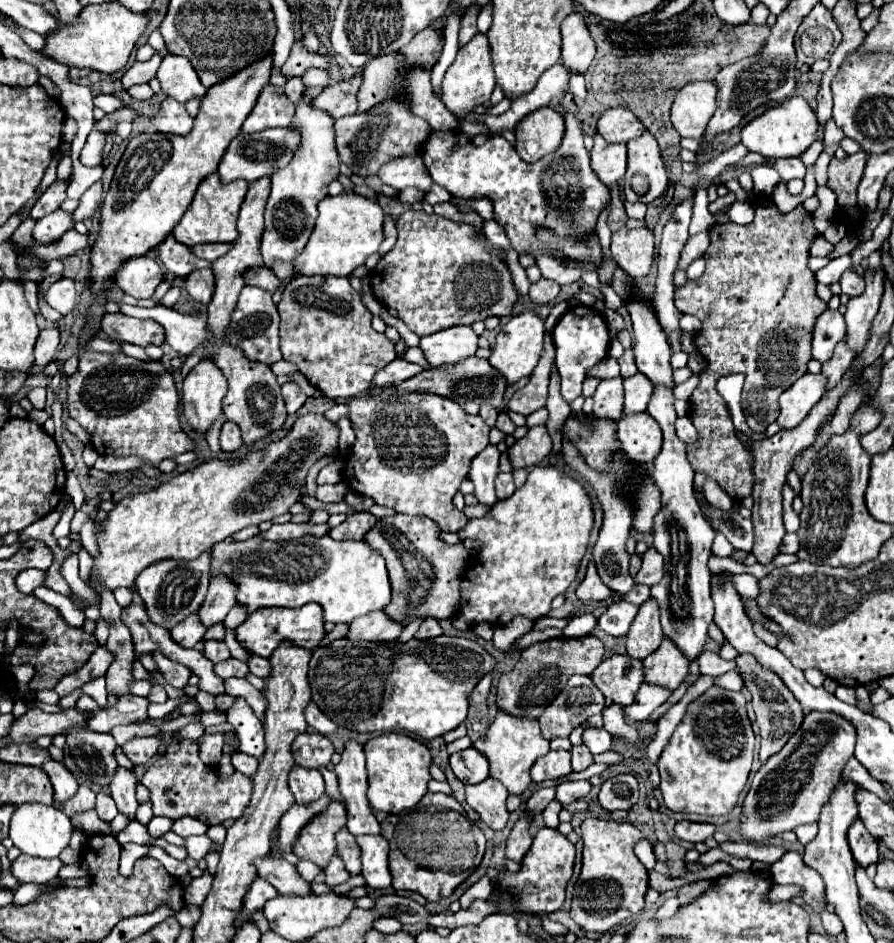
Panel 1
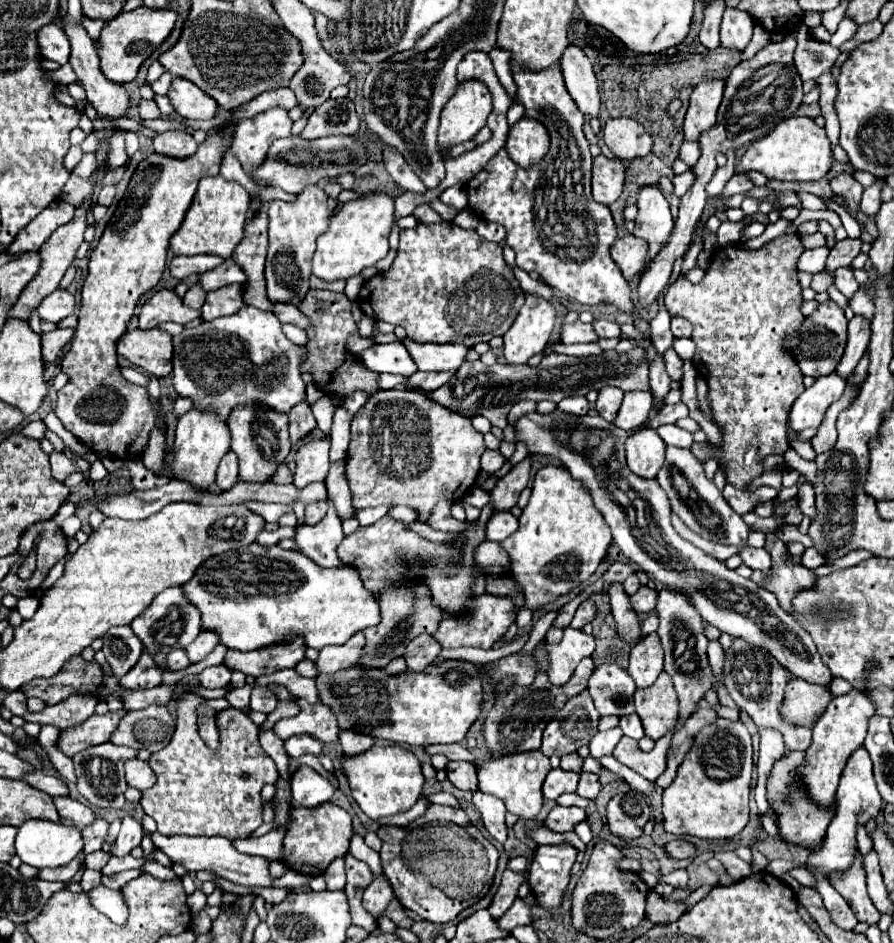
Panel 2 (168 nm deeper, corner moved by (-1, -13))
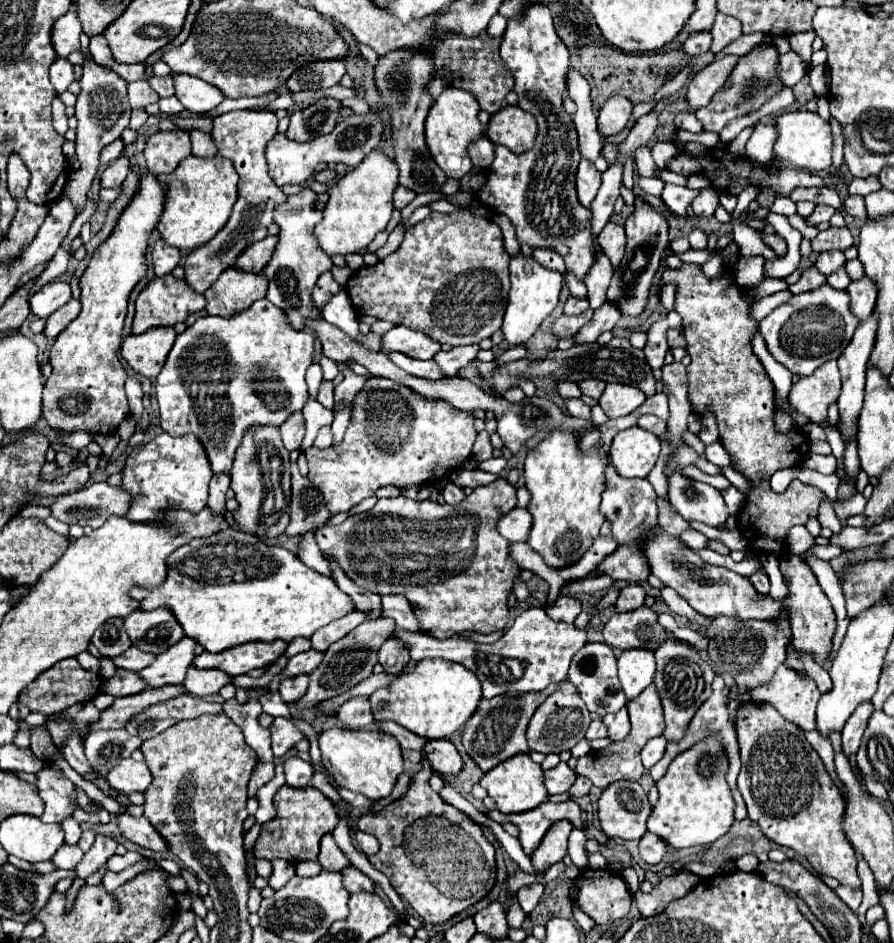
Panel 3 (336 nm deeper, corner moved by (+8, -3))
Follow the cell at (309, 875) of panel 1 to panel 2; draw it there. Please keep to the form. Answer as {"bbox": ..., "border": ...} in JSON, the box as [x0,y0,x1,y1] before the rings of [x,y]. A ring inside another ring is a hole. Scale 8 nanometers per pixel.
{"bbox":[278,869,310,887],"border":[[[288,869],[286,875],[282,875],[278,879],[278,887],[306,887],[308,885],[308,879],[310,879],[308,875],[302,875],[298,871]]]}

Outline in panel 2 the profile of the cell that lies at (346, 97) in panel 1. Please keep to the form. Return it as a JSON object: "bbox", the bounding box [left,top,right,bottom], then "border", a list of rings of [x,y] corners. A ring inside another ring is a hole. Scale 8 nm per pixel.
{"bbox":[302,99,360,139],"border":[[[328,99],[316,107],[308,117],[308,125],[302,131],[302,139],[320,139],[328,135],[356,135],[360,119],[350,99]]]}

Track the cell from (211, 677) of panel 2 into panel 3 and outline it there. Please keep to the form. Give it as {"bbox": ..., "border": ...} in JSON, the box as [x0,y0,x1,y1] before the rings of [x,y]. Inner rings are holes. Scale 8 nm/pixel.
{"bbox":[185,667,231,697],"border":[[[189,667],[185,689],[195,697],[209,697],[217,695],[223,685],[231,683],[231,677],[225,677],[225,673],[217,673],[217,669],[193,669]]]}

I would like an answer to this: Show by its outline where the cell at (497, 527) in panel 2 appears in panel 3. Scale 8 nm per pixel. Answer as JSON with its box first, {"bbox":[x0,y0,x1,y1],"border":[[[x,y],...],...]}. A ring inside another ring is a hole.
{"bbox":[499,509,531,543],"border":[[[513,509],[513,513],[507,513],[499,521],[499,533],[511,543],[523,543],[529,537],[531,513],[525,513],[525,511],[527,509]]]}

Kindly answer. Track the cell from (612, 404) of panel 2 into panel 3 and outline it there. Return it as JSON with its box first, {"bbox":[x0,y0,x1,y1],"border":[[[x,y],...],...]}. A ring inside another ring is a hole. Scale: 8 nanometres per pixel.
{"bbox":[577,379,605,399],"border":[[[583,379],[577,385],[579,385],[579,389],[581,389],[583,395],[589,395],[593,399],[599,399],[601,393],[603,393],[603,389],[605,389],[605,383],[597,381],[597,379]]]}

